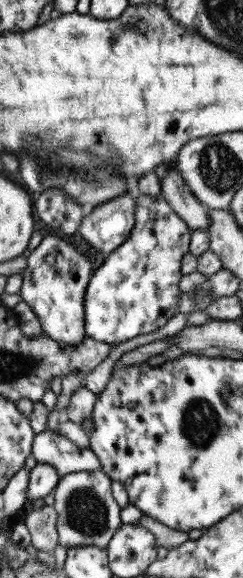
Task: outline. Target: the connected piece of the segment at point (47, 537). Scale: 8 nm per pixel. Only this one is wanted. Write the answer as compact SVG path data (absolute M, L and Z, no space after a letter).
M43 505L41 508L26 513L23 522L30 536L29 544L36 550L45 551L53 556L53 548L58 544L55 528L56 516L51 505Z

